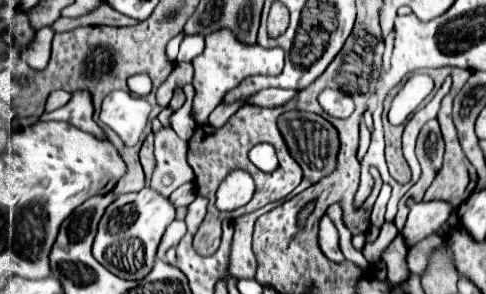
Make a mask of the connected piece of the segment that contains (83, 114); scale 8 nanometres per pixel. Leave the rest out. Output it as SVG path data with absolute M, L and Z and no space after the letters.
M78 89L72 93L70 101L52 111L52 113L46 113L46 115L40 115L38 119L56 119L56 121L66 121L66 123L72 123L74 127L82 129L82 131L88 131L88 133L96 133L100 135L102 139L106 139L106 135L102 133L102 129L94 123L92 119L92 113L94 113L94 107L92 107L92 95L90 91L86 89Z

